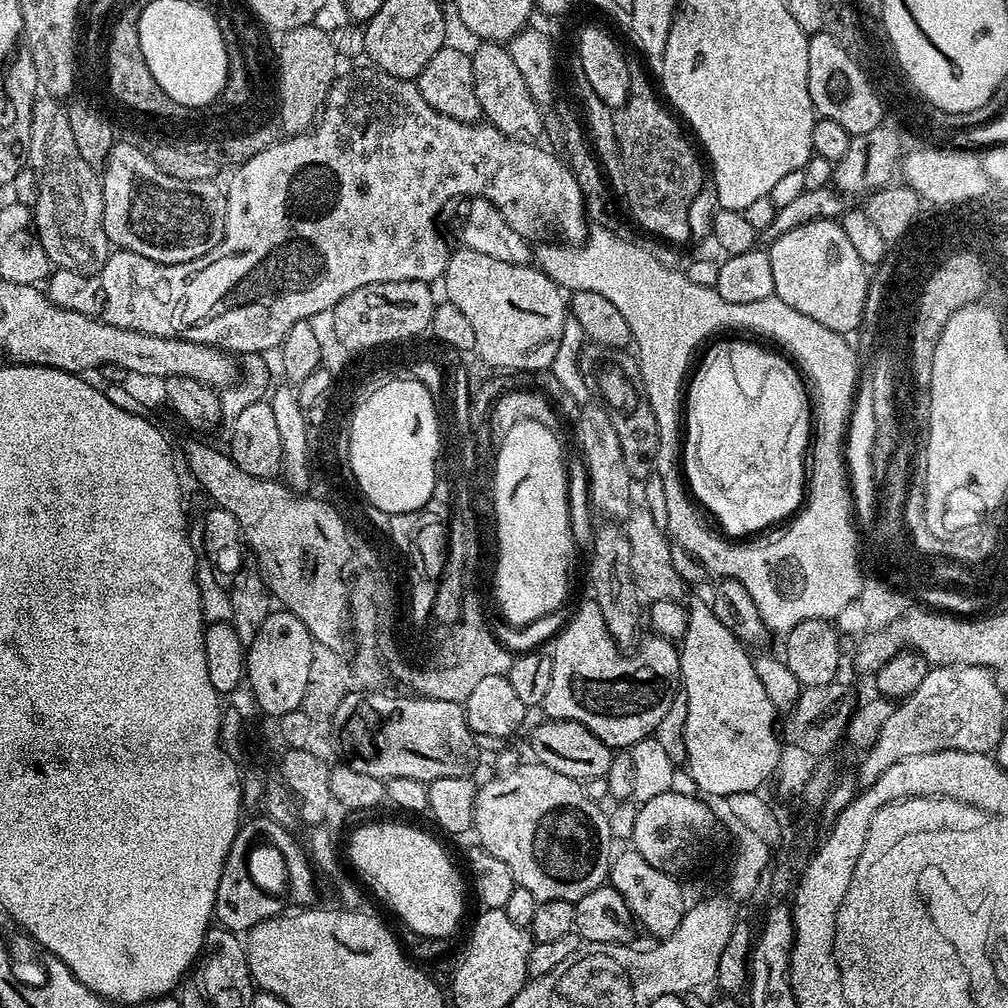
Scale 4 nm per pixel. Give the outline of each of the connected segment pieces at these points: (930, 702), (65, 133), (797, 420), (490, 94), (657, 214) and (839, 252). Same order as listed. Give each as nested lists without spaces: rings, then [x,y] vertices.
[[[941,664],[929,667],[926,678],[914,694],[903,697],[893,707],[878,742],[863,753],[860,764],[860,788],[868,788],[894,762],[914,758],[914,754],[934,754],[938,750],[966,750],[995,753],[1004,724],[1006,694],[996,685],[989,669],[976,664]]]
[[[37,98],[26,134],[30,138],[27,167],[38,182],[34,229],[48,261],[83,276],[92,276],[110,255],[104,229],[104,186],[97,169],[78,154],[65,105],[56,98]]]
[[[720,338],[712,343],[707,345],[708,353],[704,357],[703,355],[699,357],[700,365],[698,360],[686,384],[686,427],[682,432],[682,475],[691,495],[705,509],[717,504],[716,444],[728,444],[726,515],[732,532],[744,532],[751,537],[753,534],[760,534],[763,528],[771,529],[787,521],[801,507],[805,499],[806,453],[809,451],[810,437],[814,432],[814,412],[810,407],[810,392],[803,375],[787,355],[763,343],[751,344],[748,340],[724,341],[724,338]]]
[[[481,41],[475,46],[476,50],[472,50],[470,54],[471,66],[475,94],[478,97],[483,119],[512,140],[537,141],[544,128],[543,109],[534,102],[507,47],[497,41]]]
[[[639,70],[633,71],[628,101],[617,108],[614,114],[616,127],[613,133],[617,138],[616,149],[622,161],[622,196],[629,201],[630,215],[646,231],[653,232],[664,240],[673,240],[676,243],[673,245],[680,246],[678,244],[692,232],[688,211],[691,210],[704,180],[706,184],[706,168],[702,160],[700,165],[700,160],[696,157],[697,149],[693,141],[688,141],[680,133],[681,125],[677,117],[662,103],[654,84],[653,88]]]
[[[815,220],[809,224],[790,230],[790,234],[782,234],[782,238],[771,241],[766,251],[770,258],[770,266],[774,269],[774,295],[786,306],[794,306],[794,310],[806,314],[806,318],[814,318],[814,322],[822,322],[830,330],[841,334],[852,334],[863,322],[863,308],[866,302],[870,268],[858,258],[846,234],[842,234],[842,226],[836,220]]]

